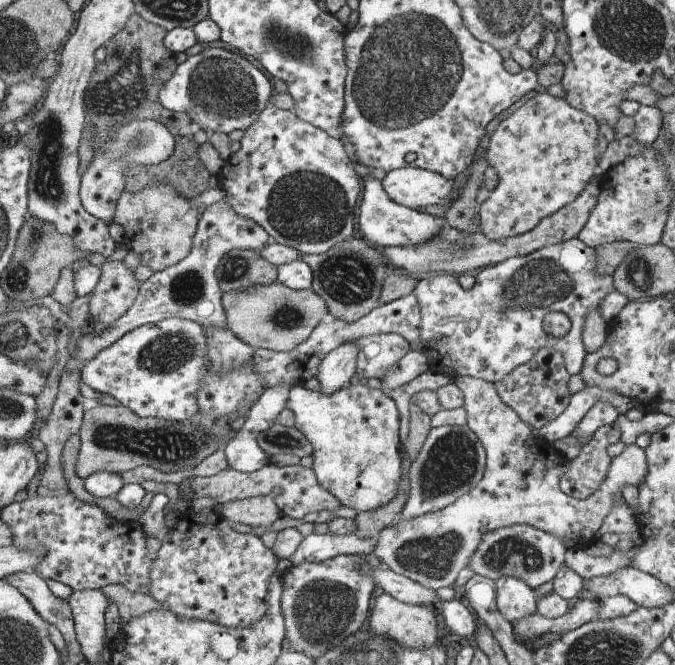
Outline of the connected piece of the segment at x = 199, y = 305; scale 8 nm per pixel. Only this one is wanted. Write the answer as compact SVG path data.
M220 201L207 206L198 221L188 256L175 265L156 271L142 282L134 305L114 326L105 329L102 334L82 334L80 336L78 350L76 350L76 360L80 364L80 370L90 360L94 360L99 352L112 346L127 332L148 323L163 321L168 317L188 319L197 322L206 329L208 327L228 329L226 312L224 312L222 304L223 292L220 288L220 280L216 276L216 267L220 262L220 257L234 249L259 251L266 248L270 242L272 242L271 236L260 224L256 224L244 216L238 216L236 210L228 202Z

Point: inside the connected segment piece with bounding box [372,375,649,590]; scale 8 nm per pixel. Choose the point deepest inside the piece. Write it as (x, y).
(520, 486)

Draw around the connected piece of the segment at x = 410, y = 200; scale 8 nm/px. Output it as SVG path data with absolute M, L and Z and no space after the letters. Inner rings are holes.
M418 167L391 170L381 184L394 202L412 209L453 202L462 192L462 188L455 186L454 180Z

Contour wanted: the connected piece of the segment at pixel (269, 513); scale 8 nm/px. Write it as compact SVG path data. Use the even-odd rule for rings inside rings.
M262 495L223 504L221 516L224 520L241 522L252 527L270 527L282 514L272 496Z

